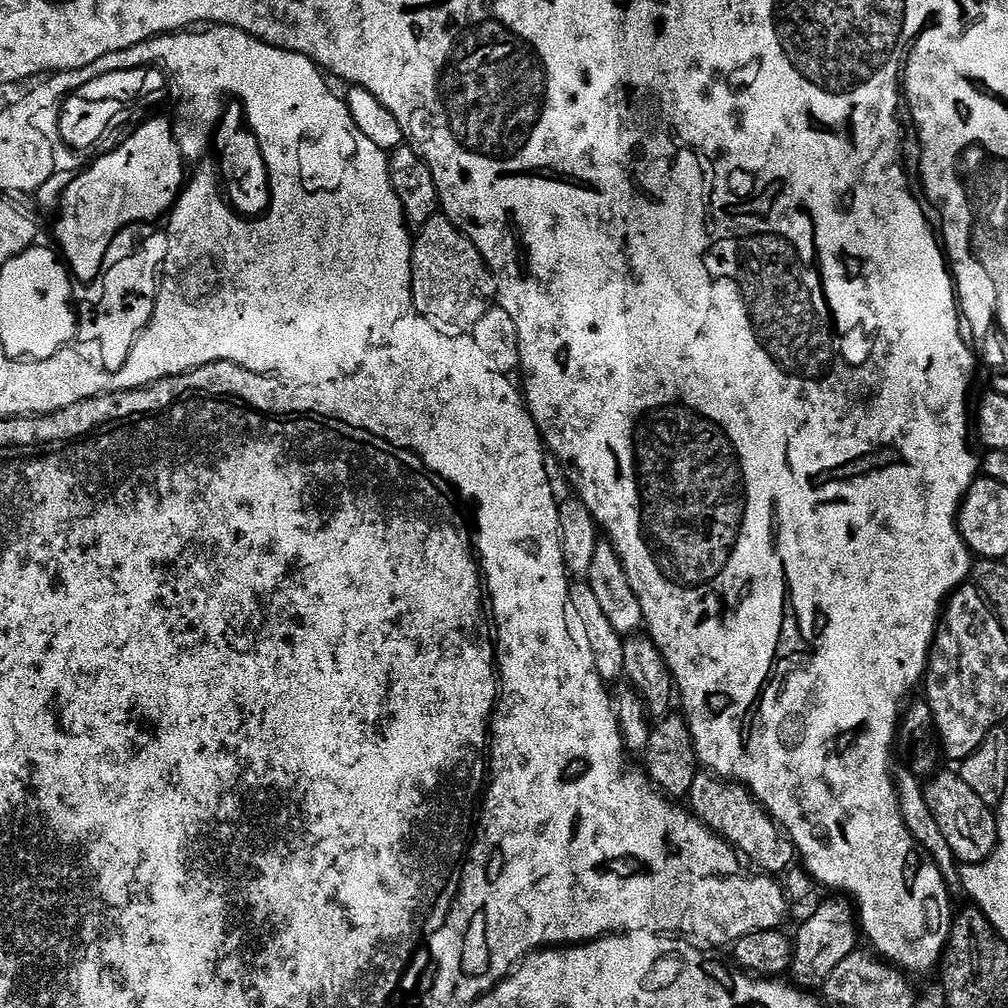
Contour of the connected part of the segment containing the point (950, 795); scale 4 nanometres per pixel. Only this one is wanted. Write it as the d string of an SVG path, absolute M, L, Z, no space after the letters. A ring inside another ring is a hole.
M937 771L925 787L926 802L938 818L938 827L942 830L946 842L950 842L953 854L961 865L980 864L990 858L998 842L998 822L993 805L982 802L970 786L955 771ZM932 784L932 785L931 785Z

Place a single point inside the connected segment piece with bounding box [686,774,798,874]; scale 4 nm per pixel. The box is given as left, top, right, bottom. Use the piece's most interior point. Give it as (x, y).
(730, 810)

